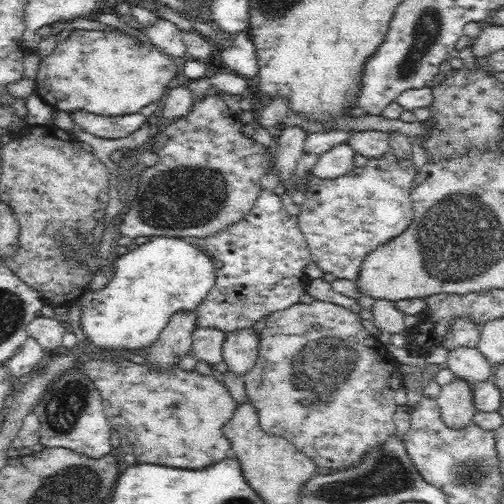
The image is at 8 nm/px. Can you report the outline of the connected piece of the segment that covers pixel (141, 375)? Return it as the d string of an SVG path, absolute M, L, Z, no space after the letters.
M88 360L88 362L82 362L82 372L94 382L95 386L101 394L101 400L103 401L103 411L106 415L107 421L110 423L110 426L120 434L122 438L122 444L120 444L119 450L124 450L128 454L134 454L138 458L140 464L164 464L164 466L174 466L174 468L183 468L183 469L203 469L208 465L220 462L224 460L227 456L230 456L231 446L230 440L224 435L223 426L232 418L234 411L236 410L236 403L230 395L230 391L226 389L226 385L223 382L220 382L216 378L215 374L202 375L195 372L193 369L190 372L182 370L179 366L172 366L172 368L166 368L166 370L154 370L153 366L148 366L145 364L134 364L130 360Z

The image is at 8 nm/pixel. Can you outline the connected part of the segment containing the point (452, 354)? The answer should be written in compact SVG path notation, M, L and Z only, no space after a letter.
M456 347L447 354L448 369L456 377L468 383L484 382L492 379L492 373L488 359L480 352L478 347Z

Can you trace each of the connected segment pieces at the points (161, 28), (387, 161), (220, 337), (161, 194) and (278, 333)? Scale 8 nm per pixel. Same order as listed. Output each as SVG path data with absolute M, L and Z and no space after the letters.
M158 18L154 24L143 31L146 39L158 48L164 49L173 58L180 58L186 54L182 31L172 22Z
M389 151L382 158L361 160L354 170L338 178L321 179L313 174L301 184L305 201L299 206L299 226L313 262L327 277L356 281L366 256L412 224L411 190L418 171L412 157L399 160Z
M198 327L192 332L192 346L189 354L195 360L204 360L211 367L222 361L222 348L226 333L218 328Z
M220 93L196 101L188 115L172 123L165 123L164 130L149 142L159 162L151 168L142 166L136 176L140 192L136 192L136 198L132 200L130 208L124 209L118 223L122 236L133 239L170 236L200 240L214 236L216 232L226 230L230 224L242 220L252 210L261 191L260 180L271 163L268 148L256 142L253 137L245 137L242 125L238 116L230 113Z
M314 300L310 303L297 302L291 307L273 312L267 316L264 328L259 333L259 352L255 366L242 377L246 383L247 400L256 407L258 411L258 423L266 433L284 437L300 449L306 456L310 457L316 466L322 468L338 468L338 470L357 465L364 455L374 447L388 440L395 433L394 412L398 404L394 401L397 390L404 386L403 379L407 376L401 371L401 366L392 353L383 345L376 336L369 334L362 325L362 319L355 309L341 307L340 305Z

